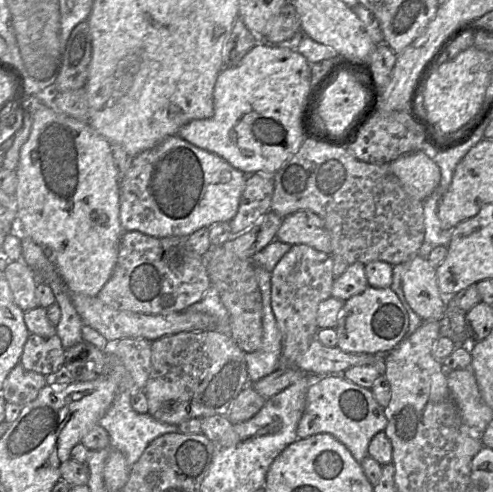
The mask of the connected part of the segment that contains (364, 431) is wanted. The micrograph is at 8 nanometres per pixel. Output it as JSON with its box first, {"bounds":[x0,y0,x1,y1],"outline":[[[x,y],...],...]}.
{"bounds":[296,374,386,463],"outline":[[[330,374],[317,378],[310,384],[296,433],[299,439],[319,433],[331,434],[360,463],[368,456],[371,439],[378,432],[384,432],[386,425],[384,409],[375,400],[370,389],[348,381],[341,374]]]}

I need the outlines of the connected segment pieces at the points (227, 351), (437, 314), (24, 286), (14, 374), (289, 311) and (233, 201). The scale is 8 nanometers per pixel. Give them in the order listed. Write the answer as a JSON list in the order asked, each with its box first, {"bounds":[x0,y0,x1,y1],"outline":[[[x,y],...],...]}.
[{"bounds":[142,330,250,425],"outline":[[[204,330],[167,335],[151,342],[151,369],[142,390],[147,397],[148,413],[156,420],[178,425],[181,422],[213,415],[226,415],[233,400],[250,382],[245,352],[227,332]]]},{"bounds":[400,255,446,322],"outline":[[[419,255],[400,264],[404,264],[402,289],[411,308],[422,320],[442,322],[446,313],[446,297],[439,291],[436,267]]]},{"bounds":[3,260,38,311],"outline":[[[23,260],[6,261],[3,271],[8,281],[15,303],[21,310],[28,311],[38,306],[35,290],[38,285],[36,272]]]},{"bounds":[1,363,46,406],"outline":[[[18,363],[4,380],[1,395],[8,403],[24,406],[33,401],[46,385],[43,374],[26,370]]]},{"bounds":[271,244,334,368],"outline":[[[305,244],[292,245],[275,265],[271,272],[271,307],[282,337],[279,368],[295,367],[297,359],[307,351],[311,341],[316,338],[319,330],[317,309],[320,302],[331,297],[334,279],[333,256]]]},{"bounds":[119,135,247,238],"outline":[[[178,135],[166,137],[156,146],[145,150],[131,159],[131,165],[126,173],[120,176],[119,181],[119,218],[124,232],[139,231],[141,233],[154,236],[157,238],[164,238],[170,236],[188,237],[196,230],[203,227],[210,227],[217,222],[229,222],[237,213],[239,202],[243,190],[245,188],[247,175],[242,171],[234,168],[225,159],[220,156],[199,148],[190,142],[182,139]]]}]

